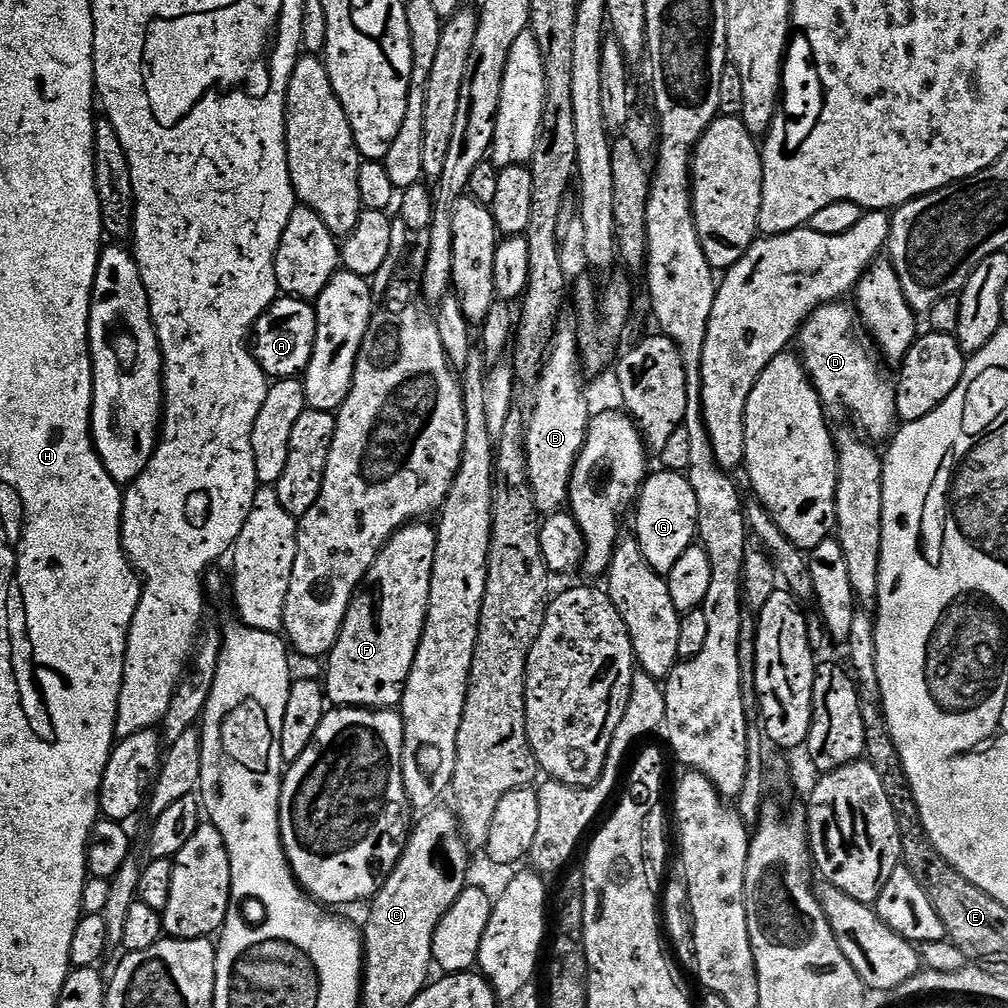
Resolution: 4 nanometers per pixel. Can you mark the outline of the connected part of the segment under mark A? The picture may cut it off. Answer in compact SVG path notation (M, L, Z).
M281 295L254 322L254 355L265 376L273 381L299 377L314 350L316 309L309 301Z

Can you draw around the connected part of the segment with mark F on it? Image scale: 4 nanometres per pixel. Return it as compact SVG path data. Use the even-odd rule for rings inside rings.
M428 522L405 524L380 549L368 575L364 578L362 587L353 596L346 610L346 618L340 627L336 645L326 657L326 696L333 705L369 710L392 710L399 705L400 699L404 696L410 666L414 666L414 654L418 650L418 642L422 638L426 622L435 553L436 529L431 523L428 525Z

